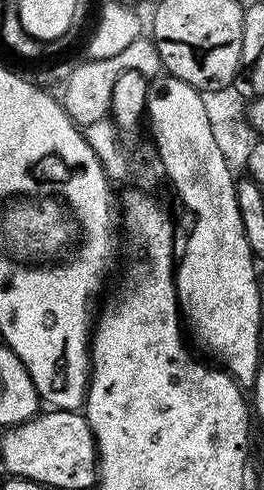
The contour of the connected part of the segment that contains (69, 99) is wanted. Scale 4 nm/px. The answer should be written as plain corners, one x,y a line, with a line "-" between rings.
147,36
135,39
123,52
119,52
116,56
89,58
84,61
81,63
78,61
74,65
70,80
61,92
61,103
64,110
69,118
81,128
102,122
108,117
111,93
114,92
115,82
123,71
139,71
145,77
155,78
160,75
163,68
158,48
154,45
152,39

